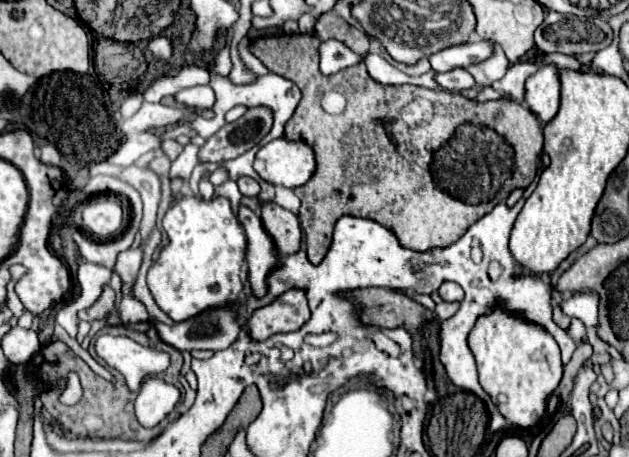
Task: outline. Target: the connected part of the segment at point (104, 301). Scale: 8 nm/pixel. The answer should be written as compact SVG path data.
M104 285L102 295L98 297L98 301L84 311L86 321L94 321L94 319L100 319L100 317L108 315L110 309L112 309L112 305L114 305L114 291L112 291L110 285Z

